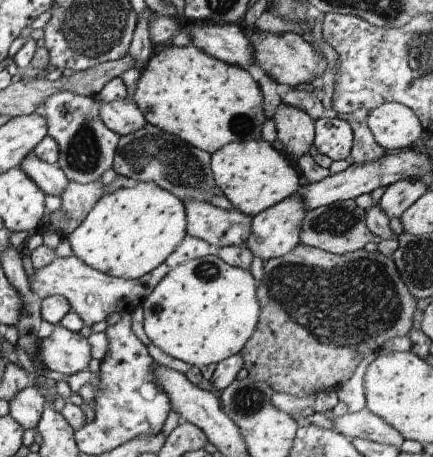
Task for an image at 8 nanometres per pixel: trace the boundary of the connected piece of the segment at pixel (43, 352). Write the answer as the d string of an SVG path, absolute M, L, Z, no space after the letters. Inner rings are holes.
M57 323L51 335L41 339L41 343L38 343L37 359L42 360L50 371L73 375L88 369L91 347L79 332Z

